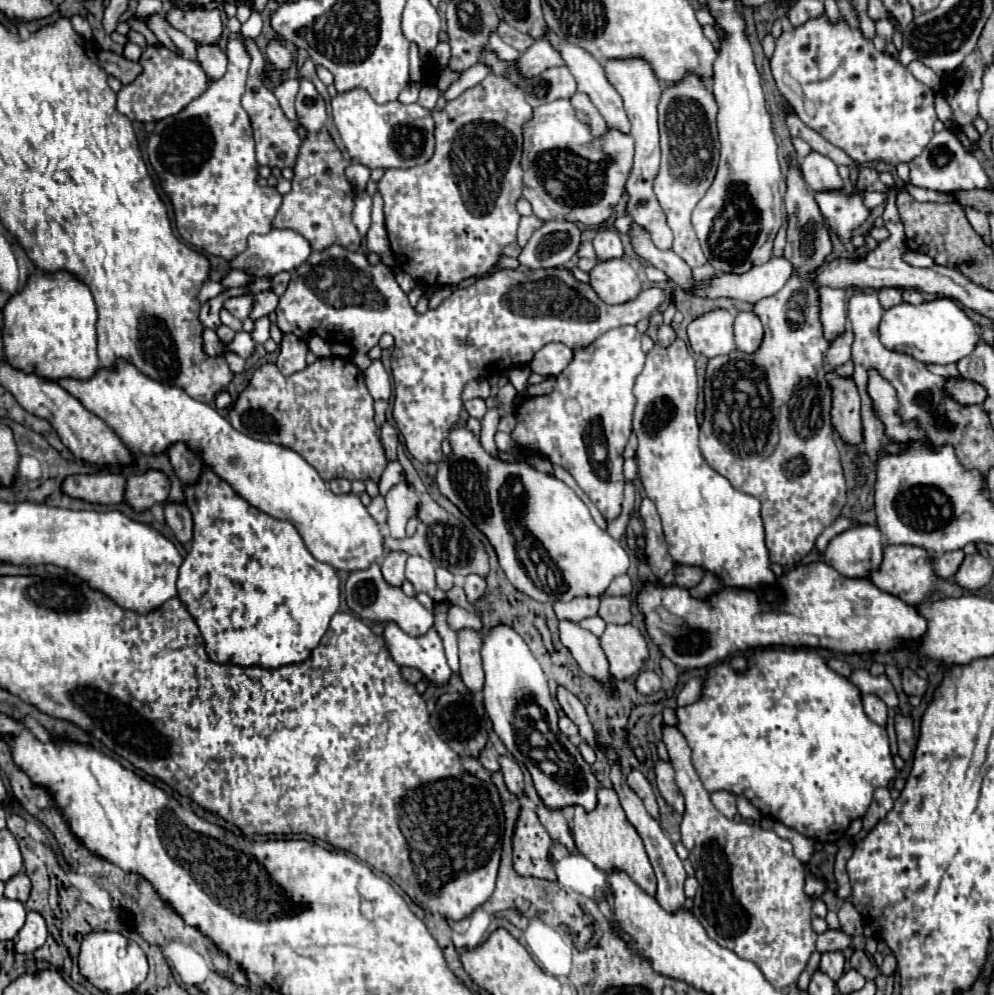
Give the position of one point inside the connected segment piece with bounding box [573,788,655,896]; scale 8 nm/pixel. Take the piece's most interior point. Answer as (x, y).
(604, 836)

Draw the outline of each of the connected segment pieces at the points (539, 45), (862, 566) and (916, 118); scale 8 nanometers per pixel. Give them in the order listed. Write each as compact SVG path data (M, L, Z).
M537 40L529 50L525 50L519 56L519 68L521 74L525 76L533 76L539 74L547 68L553 66L563 66L563 58L559 58L559 50L555 50L555 46L551 46L551 42L547 40Z
M857 524L833 538L823 554L823 562L847 578L867 578L883 560L881 532L877 526Z
M825 14L815 18L815 20L809 20L807 24L799 26L799 28L793 28L793 30L787 30L781 34L781 38L775 42L775 54L771 58L771 72L773 72L773 78L775 78L775 84L777 84L777 90L779 94L793 106L795 114L809 126L813 128L815 132L819 132L823 138L827 138L833 146L845 150L853 160L857 162L885 162L885 164L891 164L891 166L897 166L901 162L911 162L915 156L919 156L925 146L929 144L929 140L933 138L933 124L937 120L937 114L935 114L935 106L933 106L933 90L927 88L925 84L921 84L899 60L891 58L889 54L885 52L877 52L873 42L867 40L859 30L851 30L847 26L845 20L839 20L837 24L829 24Z

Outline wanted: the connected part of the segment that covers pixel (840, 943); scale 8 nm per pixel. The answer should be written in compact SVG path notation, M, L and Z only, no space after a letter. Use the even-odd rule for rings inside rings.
M827 930L825 934L821 934L817 938L817 952L825 954L825 952L835 952L835 950L845 950L849 946L851 938L847 934L843 934L841 930Z

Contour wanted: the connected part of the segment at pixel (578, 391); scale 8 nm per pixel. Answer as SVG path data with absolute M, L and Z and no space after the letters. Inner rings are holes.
M621 326L605 332L589 348L575 352L573 362L557 376L557 384L551 394L525 398L517 408L517 424L511 432L511 438L517 446L539 452L549 458L551 464L565 468L579 488L591 498L597 510L613 520L621 512L623 502L623 450L631 436L631 420L635 408L633 384L639 372L643 370L645 354L641 350L641 332L635 326Z

